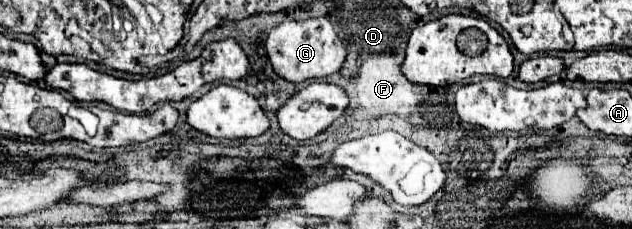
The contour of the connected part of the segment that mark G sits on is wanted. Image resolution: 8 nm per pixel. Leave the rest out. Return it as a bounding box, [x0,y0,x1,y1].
[265,16,347,82]

